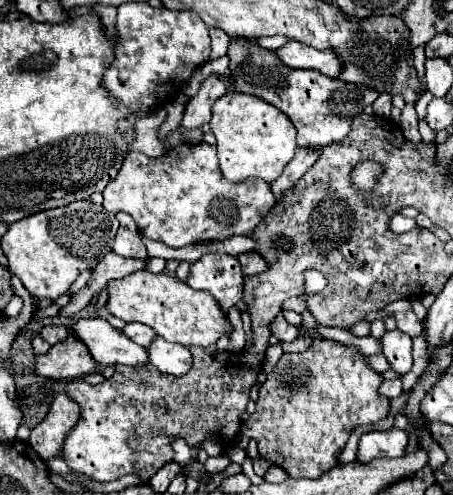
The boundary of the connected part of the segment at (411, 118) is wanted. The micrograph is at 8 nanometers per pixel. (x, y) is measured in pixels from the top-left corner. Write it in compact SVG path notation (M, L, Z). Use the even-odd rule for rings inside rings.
M406 104L402 108L402 116L400 116L400 128L404 132L404 136L412 142L420 140L420 132L418 132L418 114L414 110L414 104Z

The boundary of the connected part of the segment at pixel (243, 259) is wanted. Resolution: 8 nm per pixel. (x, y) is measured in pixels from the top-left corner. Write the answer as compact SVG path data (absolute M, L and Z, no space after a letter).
M244 252L242 256L236 256L240 260L240 266L242 266L242 272L246 276L252 276L252 274L260 274L266 270L266 262L262 256L258 256L256 252Z

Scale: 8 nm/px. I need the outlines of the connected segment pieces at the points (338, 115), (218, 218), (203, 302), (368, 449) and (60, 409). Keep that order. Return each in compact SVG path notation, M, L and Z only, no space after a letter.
M230 38L226 56L230 58L228 68L234 90L262 98L282 110L298 130L300 148L320 150L332 142L344 140L350 132L352 118L364 110L364 102L368 104L368 96L372 96L362 84L328 78L318 70L286 68L286 64L278 60L276 50L262 48L248 38Z
M206 142L180 144L168 150L160 158L148 158L138 150L132 150L130 156L124 160L124 166L120 168L118 176L104 190L104 208L108 212L130 214L138 224L138 232L142 236L164 242L170 248L182 248L198 242L226 240L228 236L234 236L234 234L250 236L252 230L270 212L274 204L276 204L276 198L270 190L270 184L264 180L250 178L246 182L228 182L218 166L216 146L210 146Z
M140 270L126 278L112 280L108 284L106 308L112 316L124 322L146 324L164 340L178 342L182 346L208 348L210 344L216 344L222 334L228 334L232 330L228 318L222 314L216 300L208 296L208 292L192 290L186 282L174 276L152 274L148 270Z
M390 428L390 430L382 430L382 432L372 430L372 432L366 432L360 436L356 460L366 464L374 458L404 456L406 446L408 446L408 436L406 436L406 432L402 432L398 428Z
M58 394L52 400L46 418L36 428L32 428L30 446L40 454L42 460L60 456L62 442L68 436L66 432L74 428L78 418L80 418L78 404L70 400L66 394Z

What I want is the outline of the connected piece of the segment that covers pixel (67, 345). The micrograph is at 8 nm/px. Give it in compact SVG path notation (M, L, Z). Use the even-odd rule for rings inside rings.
M74 336L52 346L46 356L36 356L34 374L52 380L72 380L96 370L88 348Z

